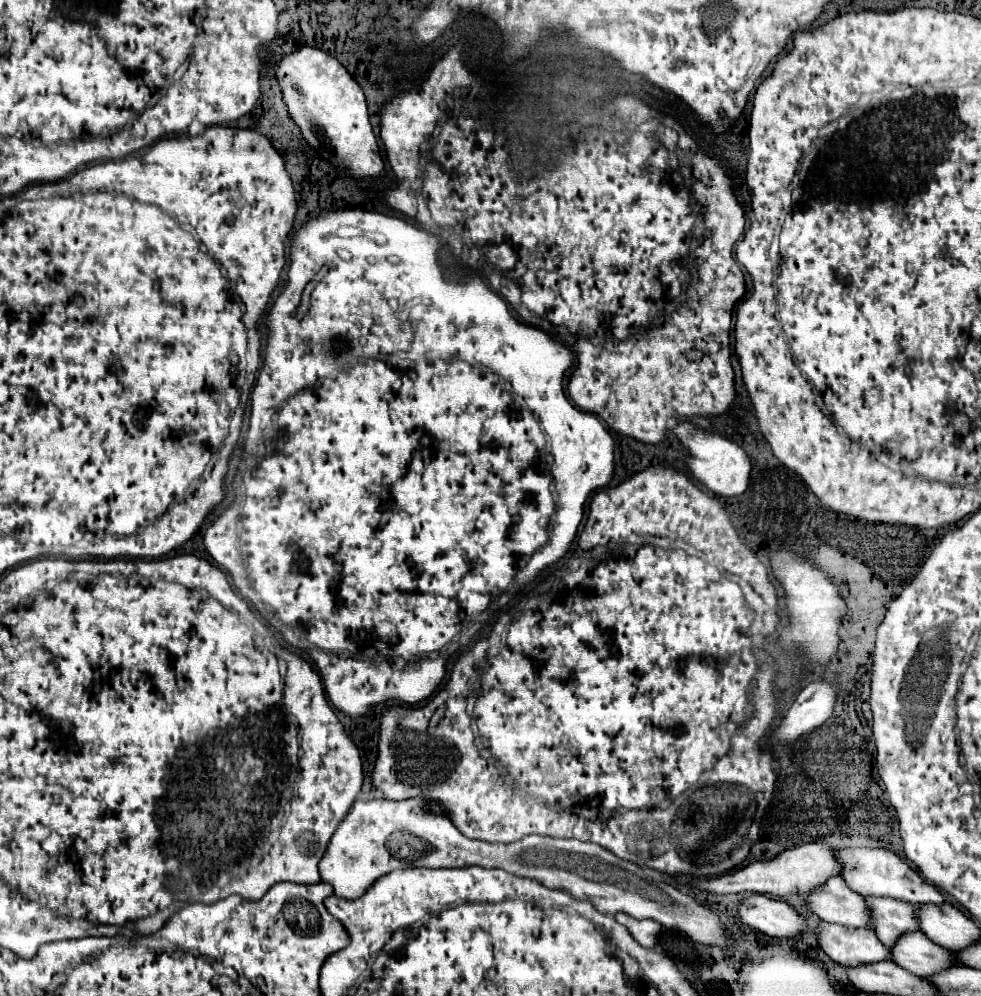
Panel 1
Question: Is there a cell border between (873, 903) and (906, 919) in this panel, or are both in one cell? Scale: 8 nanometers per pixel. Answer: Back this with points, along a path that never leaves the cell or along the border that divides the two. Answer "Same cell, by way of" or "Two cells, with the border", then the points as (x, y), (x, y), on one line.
Same cell, by way of (889, 919)

